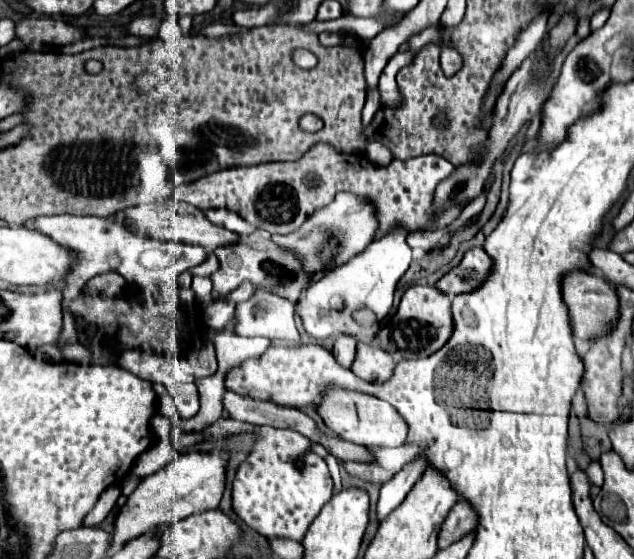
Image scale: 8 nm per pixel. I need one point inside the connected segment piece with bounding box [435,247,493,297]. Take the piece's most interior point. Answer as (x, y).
(470, 274)

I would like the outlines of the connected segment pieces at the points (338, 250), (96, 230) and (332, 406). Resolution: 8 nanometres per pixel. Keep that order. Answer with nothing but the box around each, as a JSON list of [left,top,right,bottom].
[[271,191,379,275],[35,215,207,299],[317,385,407,447]]

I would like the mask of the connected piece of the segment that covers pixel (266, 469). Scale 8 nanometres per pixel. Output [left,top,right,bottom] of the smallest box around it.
[179,417,333,541]

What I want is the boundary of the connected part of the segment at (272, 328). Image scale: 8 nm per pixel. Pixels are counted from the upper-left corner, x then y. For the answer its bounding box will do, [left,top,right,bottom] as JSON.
[235,287,299,339]

